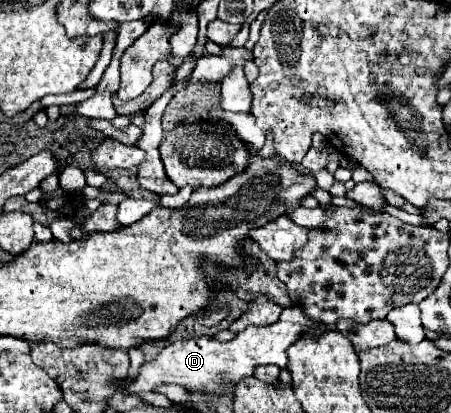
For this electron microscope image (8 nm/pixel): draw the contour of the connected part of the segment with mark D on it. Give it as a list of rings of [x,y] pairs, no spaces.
[[[286,307],[280,315],[280,319],[274,325],[250,325],[244,331],[240,331],[232,341],[222,343],[210,337],[196,337],[188,341],[176,341],[160,351],[160,355],[154,361],[148,361],[140,367],[140,375],[134,383],[122,383],[122,389],[128,393],[146,393],[154,391],[156,385],[162,383],[176,383],[186,389],[204,389],[204,391],[216,391],[220,383],[236,385],[240,379],[250,377],[254,373],[254,367],[274,363],[278,367],[286,367],[286,351],[296,339],[312,333],[314,337],[320,337],[324,331],[328,331],[328,325],[308,319],[302,307]]]

